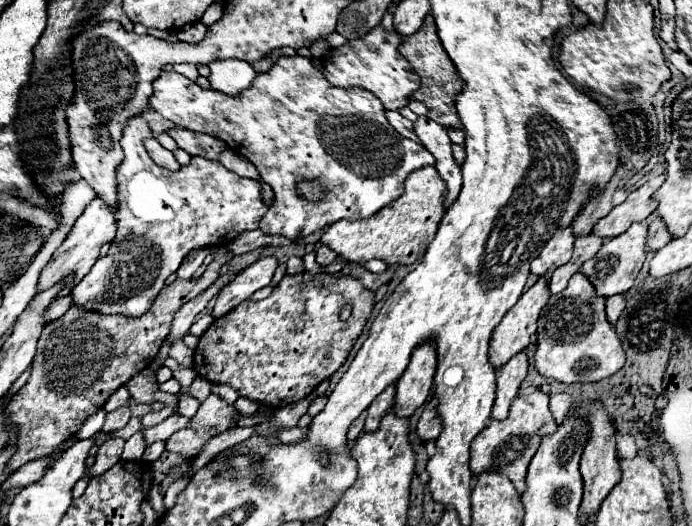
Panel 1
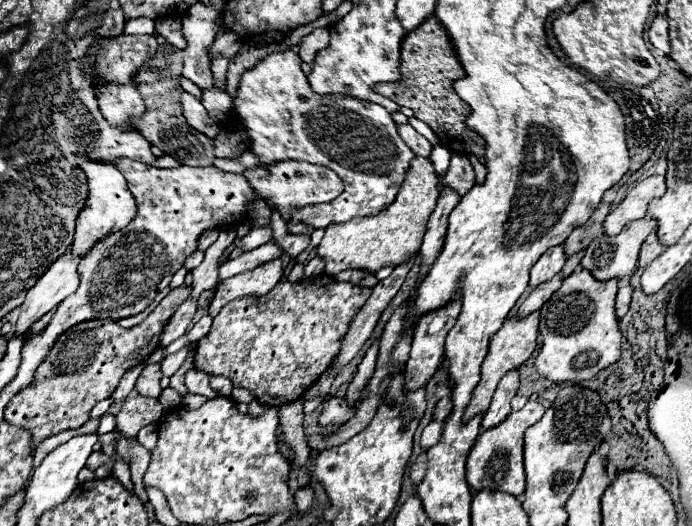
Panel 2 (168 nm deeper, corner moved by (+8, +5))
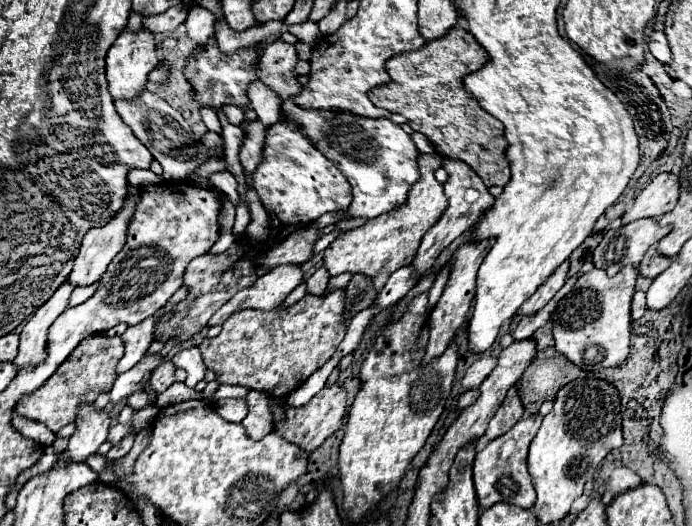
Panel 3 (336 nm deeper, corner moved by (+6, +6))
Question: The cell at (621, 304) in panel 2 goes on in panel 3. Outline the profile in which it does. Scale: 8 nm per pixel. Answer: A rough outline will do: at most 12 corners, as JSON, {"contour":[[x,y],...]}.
{"contour":[[636,290],[632,296],[632,318],[638,320],[646,310],[646,294]]}

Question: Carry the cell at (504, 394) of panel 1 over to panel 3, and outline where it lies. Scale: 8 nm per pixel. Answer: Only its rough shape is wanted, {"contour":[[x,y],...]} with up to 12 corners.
{"contour":[[512,386],[488,424],[486,438],[504,434],[524,416]]}

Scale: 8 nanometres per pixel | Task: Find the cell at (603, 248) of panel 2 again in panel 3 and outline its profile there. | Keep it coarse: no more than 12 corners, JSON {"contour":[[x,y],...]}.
{"contour":[[642,218],[608,228],[592,254],[614,276],[638,266],[670,226]]}

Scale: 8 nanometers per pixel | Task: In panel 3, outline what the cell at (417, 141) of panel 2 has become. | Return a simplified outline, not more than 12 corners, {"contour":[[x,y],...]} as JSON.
{"contour":[[442,158],[448,208],[412,262],[418,278],[494,196],[474,170]]}

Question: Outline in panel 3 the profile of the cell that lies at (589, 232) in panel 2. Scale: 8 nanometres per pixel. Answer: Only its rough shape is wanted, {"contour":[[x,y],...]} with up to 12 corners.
{"contour":[[592,232],[572,254],[570,272],[580,276],[602,232]]}

